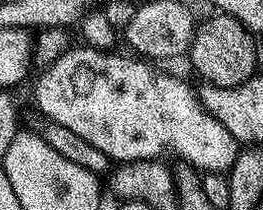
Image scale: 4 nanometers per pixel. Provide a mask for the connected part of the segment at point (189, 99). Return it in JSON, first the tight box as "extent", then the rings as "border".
{"extent":[35,45,241,173],"border":[[[86,45],[72,46],[63,52],[62,55],[50,60],[46,64],[47,67],[39,75],[39,80],[35,83],[35,103],[39,106],[39,111],[43,114],[44,120],[52,123],[60,123],[65,125],[65,129],[73,129],[73,133],[77,133],[80,137],[85,137],[85,141],[89,141],[89,145],[97,145],[97,149],[101,149],[101,153],[105,153],[116,164],[132,163],[138,159],[159,159],[162,156],[163,146],[168,143],[177,154],[186,159],[194,170],[200,173],[227,173],[230,172],[231,166],[237,161],[241,145],[233,137],[233,133],[229,133],[229,129],[225,129],[225,125],[221,125],[221,121],[217,121],[217,117],[213,117],[201,105],[196,90],[187,83],[182,83],[179,79],[174,79],[171,75],[154,75],[150,71],[146,62],[140,61],[138,58],[130,57],[126,59],[123,55],[115,55],[111,51],[97,51],[93,47]]]}

